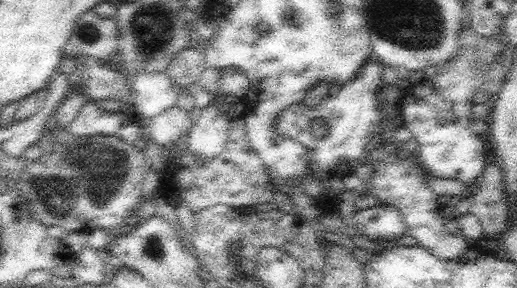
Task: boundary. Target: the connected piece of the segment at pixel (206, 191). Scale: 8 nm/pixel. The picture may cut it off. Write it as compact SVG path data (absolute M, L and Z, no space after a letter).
M241 115L232 118L225 148L214 158L204 162L198 159L185 145L180 154L170 156L162 172L160 195L171 199L177 206L186 202L194 216L200 211L226 205L233 207L255 207L273 202L276 185L271 185L262 158L252 149L247 136L246 122Z

